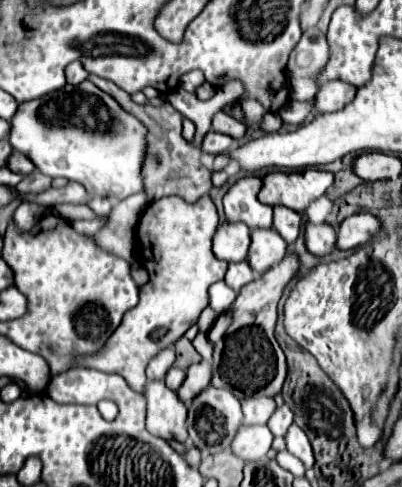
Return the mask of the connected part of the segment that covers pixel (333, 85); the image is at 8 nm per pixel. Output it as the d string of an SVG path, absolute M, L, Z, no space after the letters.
M330 81L324 87L320 87L316 95L316 111L328 113L328 111L338 111L338 107L348 105L356 95L356 89L350 83L344 81Z

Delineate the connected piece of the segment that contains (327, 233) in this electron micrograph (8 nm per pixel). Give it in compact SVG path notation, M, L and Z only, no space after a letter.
M306 223L304 227L304 239L306 239L306 249L312 255L324 257L326 253L330 253L334 249L336 243L336 231L334 227L330 227L328 223L322 225L314 225L314 223Z

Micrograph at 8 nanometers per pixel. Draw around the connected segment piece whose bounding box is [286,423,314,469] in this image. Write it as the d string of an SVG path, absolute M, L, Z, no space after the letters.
M296 423L288 429L288 435L286 435L286 443L288 443L288 451L292 455L296 455L306 469L310 469L314 465L314 455L312 455L312 447L310 447L310 441L308 437L304 435L304 431L300 427L296 427Z

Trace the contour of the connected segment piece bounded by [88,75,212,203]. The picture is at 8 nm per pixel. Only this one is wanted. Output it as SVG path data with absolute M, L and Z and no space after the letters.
M90 75L88 79L92 83L96 83L102 91L112 95L124 111L134 115L148 129L146 153L144 153L144 163L142 163L142 181L144 181L144 193L150 201L156 201L156 199L166 197L166 195L180 195L182 199L192 203L192 201L198 201L200 195L206 195L212 189L210 171L206 167L202 167L202 163L200 163L200 151L196 151L194 145L190 145L182 137L182 119L184 117L176 109L172 109L172 105L166 99L160 107L138 105L130 99L130 95L126 91L122 91L112 81L106 81L106 79L96 77L96 75Z

